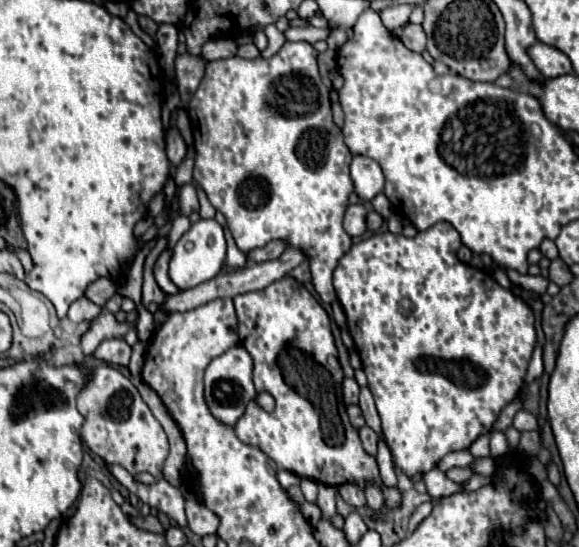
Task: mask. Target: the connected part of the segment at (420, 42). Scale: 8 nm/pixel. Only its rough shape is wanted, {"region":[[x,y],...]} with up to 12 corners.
{"region":[[408,23],[402,31],[402,43],[416,53],[426,47],[422,25]]}

